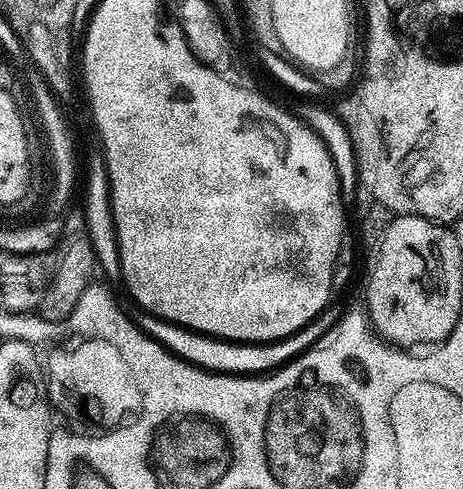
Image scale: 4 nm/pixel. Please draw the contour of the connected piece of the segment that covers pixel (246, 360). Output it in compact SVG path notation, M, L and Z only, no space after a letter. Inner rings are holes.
M337 307L333 308L333 310L328 310L326 316L320 320L320 324L316 324L314 328L310 328L308 332L298 336L296 340L292 340L288 344L280 344L276 348L238 348L238 346L230 346L230 344L216 344L212 340L194 338L194 336L182 334L180 330L166 328L164 324L154 322L154 320L150 320L146 316L137 316L136 323L146 335L153 336L159 344L165 344L175 356L180 356L183 360L188 360L197 367L213 370L219 374L262 374L267 370L277 369L279 366L293 360L295 356L305 352L329 328L334 327L339 315L340 312Z

